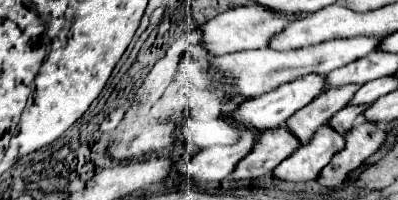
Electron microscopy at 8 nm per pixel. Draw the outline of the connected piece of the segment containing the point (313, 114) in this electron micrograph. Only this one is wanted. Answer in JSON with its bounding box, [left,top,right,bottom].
[287,85,359,143]

